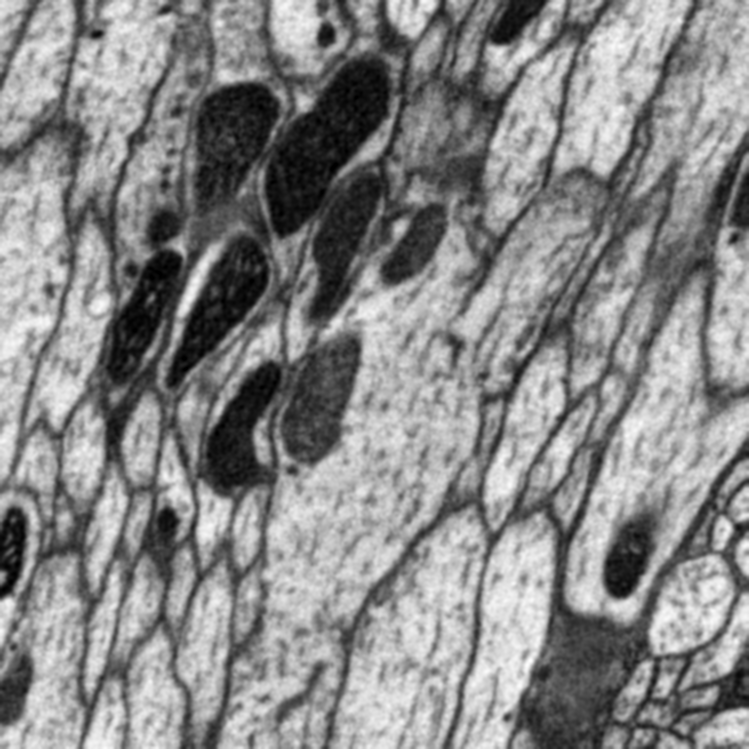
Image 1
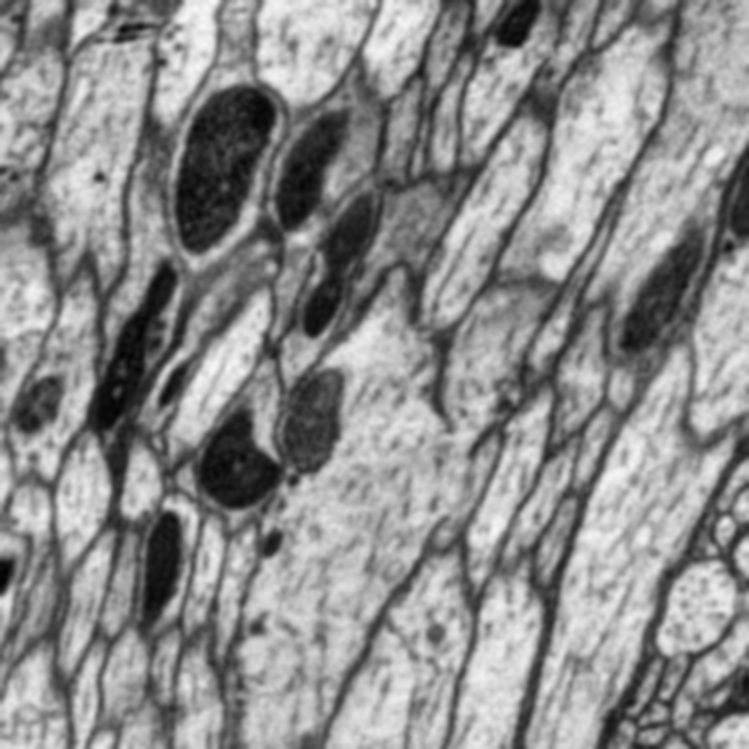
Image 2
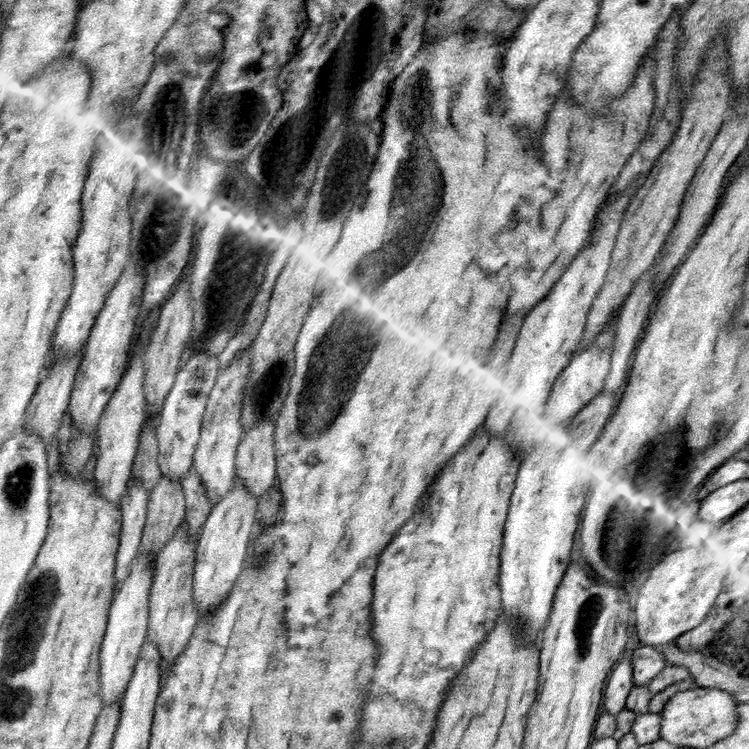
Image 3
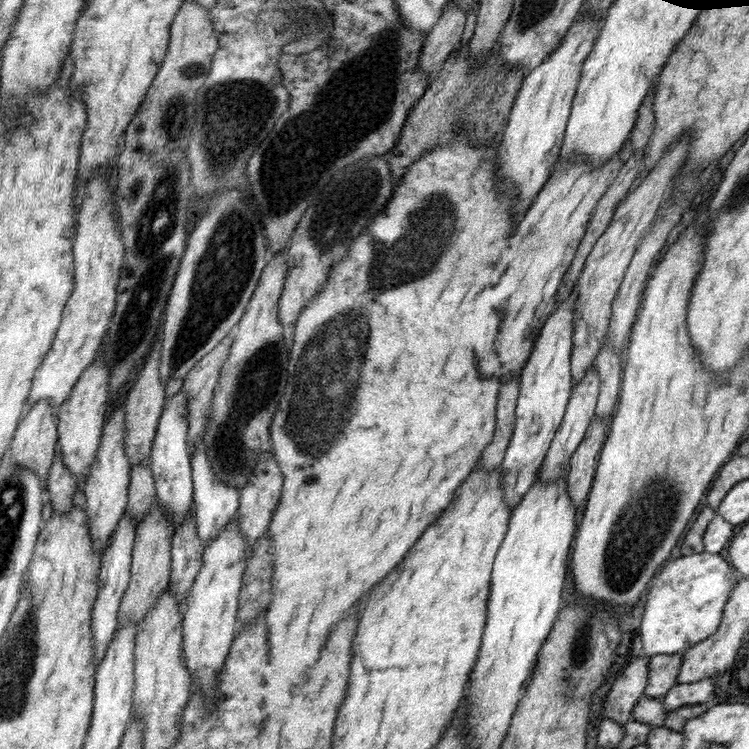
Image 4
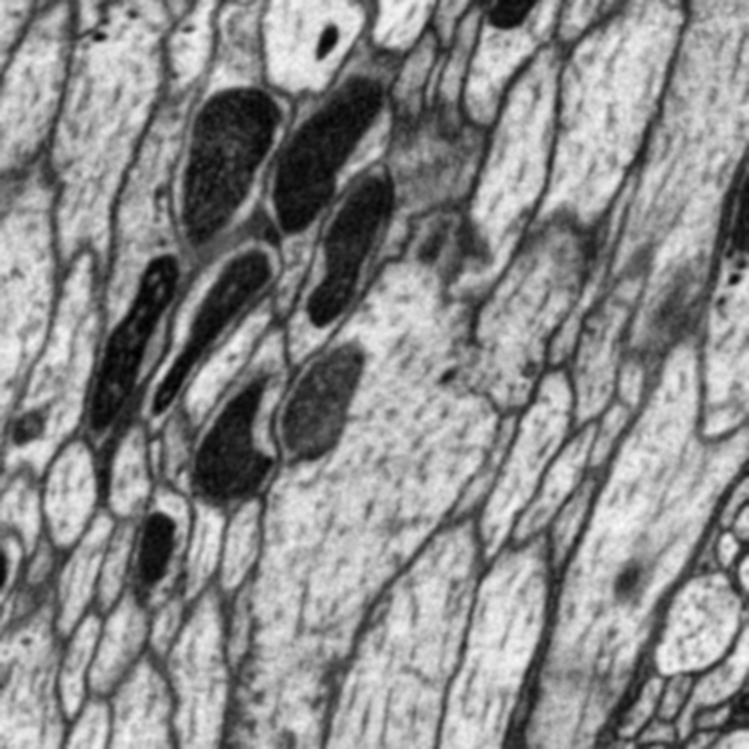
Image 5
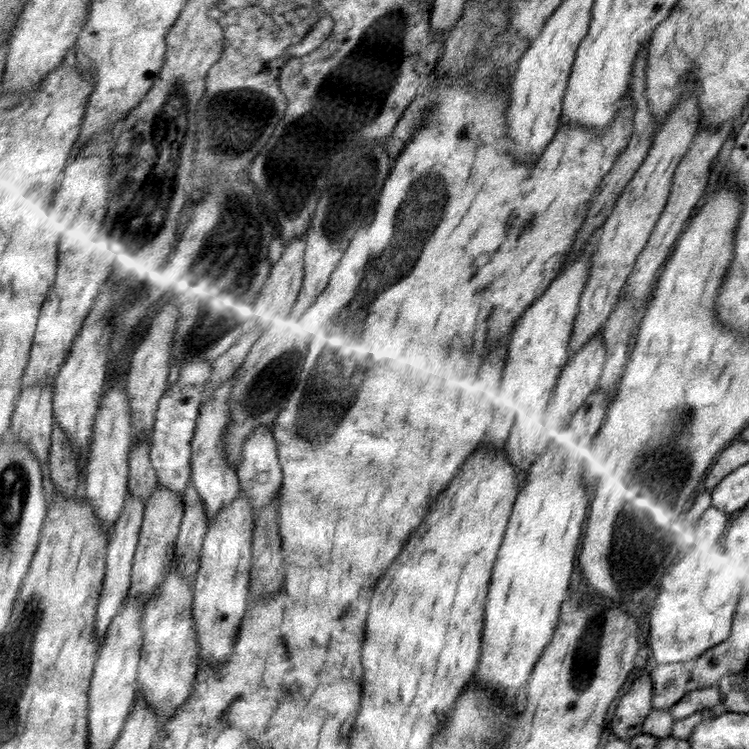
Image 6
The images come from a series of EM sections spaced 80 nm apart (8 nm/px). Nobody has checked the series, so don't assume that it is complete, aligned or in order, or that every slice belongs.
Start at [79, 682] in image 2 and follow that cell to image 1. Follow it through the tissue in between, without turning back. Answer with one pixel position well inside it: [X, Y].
[102, 631]

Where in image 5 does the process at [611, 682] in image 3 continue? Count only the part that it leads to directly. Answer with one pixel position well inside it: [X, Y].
[642, 711]

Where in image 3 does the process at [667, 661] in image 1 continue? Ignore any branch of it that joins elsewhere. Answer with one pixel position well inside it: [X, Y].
[647, 661]

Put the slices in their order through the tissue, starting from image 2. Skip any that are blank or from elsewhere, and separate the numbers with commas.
2, 5, 1, 4, 6, 3

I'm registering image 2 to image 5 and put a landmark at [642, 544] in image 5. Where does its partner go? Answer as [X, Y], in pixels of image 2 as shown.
[638, 530]

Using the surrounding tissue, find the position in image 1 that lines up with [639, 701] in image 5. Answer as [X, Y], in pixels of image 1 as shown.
[637, 683]

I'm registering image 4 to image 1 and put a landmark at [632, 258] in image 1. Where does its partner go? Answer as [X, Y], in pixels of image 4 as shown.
[617, 256]

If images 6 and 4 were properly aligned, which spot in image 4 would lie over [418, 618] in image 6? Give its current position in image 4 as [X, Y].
[424, 595]

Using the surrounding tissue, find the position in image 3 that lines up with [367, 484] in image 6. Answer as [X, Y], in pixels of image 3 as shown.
[360, 489]

